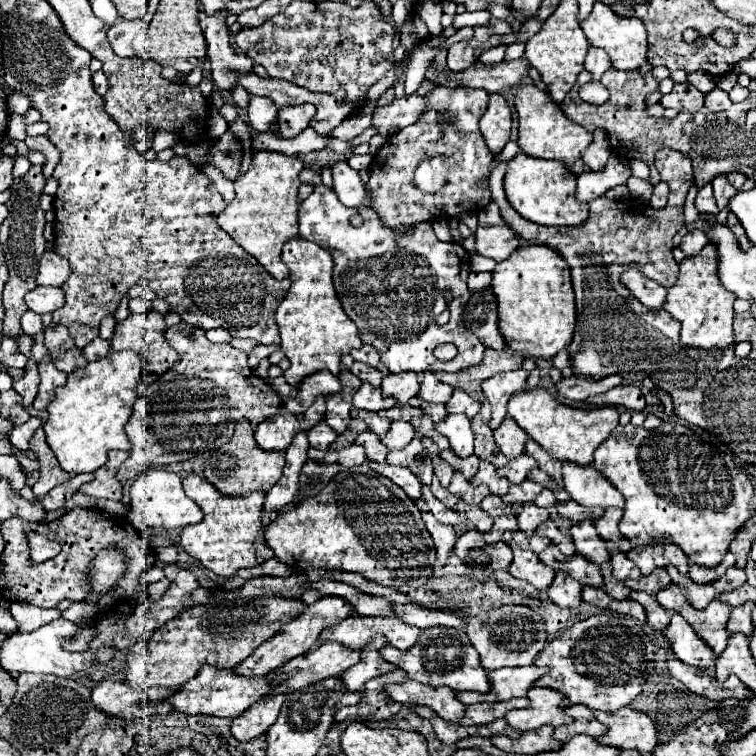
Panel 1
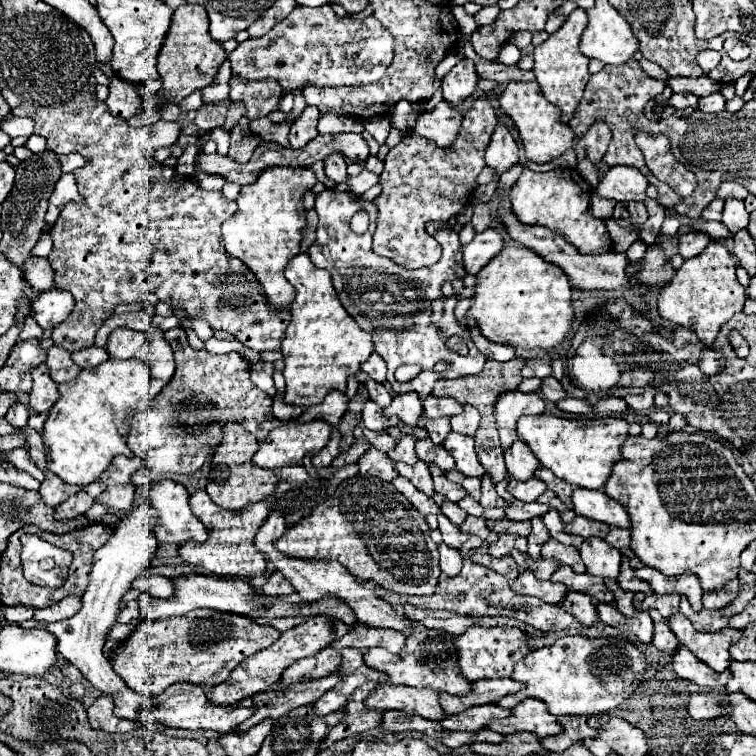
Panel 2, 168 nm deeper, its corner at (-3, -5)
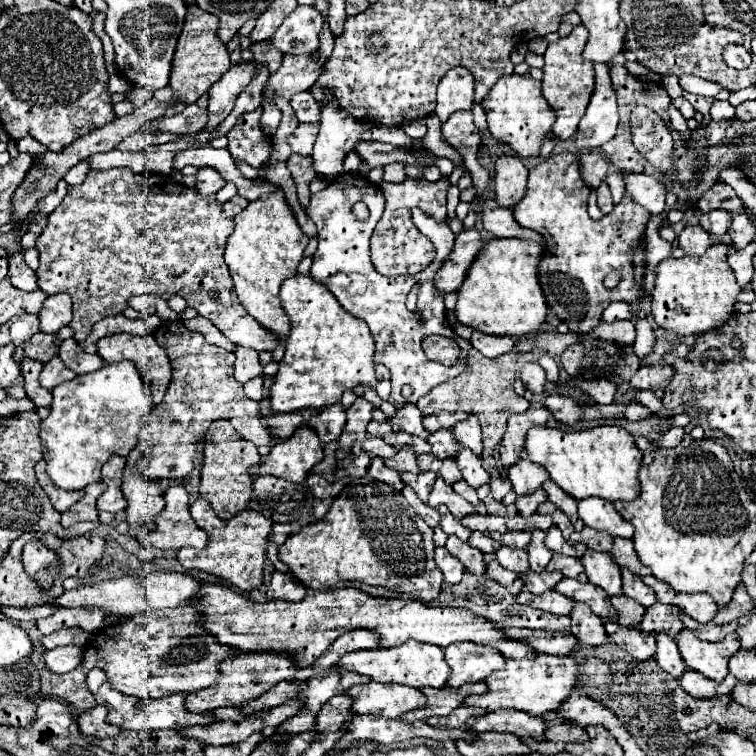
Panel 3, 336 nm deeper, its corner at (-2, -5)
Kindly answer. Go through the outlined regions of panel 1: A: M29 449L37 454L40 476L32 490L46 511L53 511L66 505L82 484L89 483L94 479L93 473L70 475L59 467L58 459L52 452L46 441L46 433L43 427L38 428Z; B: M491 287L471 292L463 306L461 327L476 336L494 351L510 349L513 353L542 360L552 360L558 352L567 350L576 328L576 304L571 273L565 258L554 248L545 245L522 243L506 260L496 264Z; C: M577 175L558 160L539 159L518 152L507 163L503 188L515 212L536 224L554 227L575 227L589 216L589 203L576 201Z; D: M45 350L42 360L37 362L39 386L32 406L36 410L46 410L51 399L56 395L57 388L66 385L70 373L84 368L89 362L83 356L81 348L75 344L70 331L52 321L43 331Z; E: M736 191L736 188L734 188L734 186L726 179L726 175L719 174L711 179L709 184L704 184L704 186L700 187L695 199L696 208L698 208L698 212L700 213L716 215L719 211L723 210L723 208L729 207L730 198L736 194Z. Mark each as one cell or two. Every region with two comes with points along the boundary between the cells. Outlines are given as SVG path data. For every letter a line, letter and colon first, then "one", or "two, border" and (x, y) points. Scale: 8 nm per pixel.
A: two, border (71, 475), (52, 487), (42, 499)
B: two, border (491, 287), (497, 300), (499, 332), (508, 347)
C: one
D: two, border (45, 352), (49, 354), (51, 361), (56, 367), (68, 374)
E: two, border (710, 183), (713, 198), (719, 210)

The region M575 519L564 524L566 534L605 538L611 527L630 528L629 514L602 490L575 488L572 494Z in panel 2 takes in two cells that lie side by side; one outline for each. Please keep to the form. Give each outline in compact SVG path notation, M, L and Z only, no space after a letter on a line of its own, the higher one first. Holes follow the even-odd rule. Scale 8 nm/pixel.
M575 488L572 494L572 510L576 516L605 523L610 528L631 526L626 509L602 490Z
M575 516L575 519L571 523L564 524L564 531L566 534L572 536L579 535L583 538L605 538L610 531L610 527L609 525L605 525L605 523L592 521L592 519L581 516Z

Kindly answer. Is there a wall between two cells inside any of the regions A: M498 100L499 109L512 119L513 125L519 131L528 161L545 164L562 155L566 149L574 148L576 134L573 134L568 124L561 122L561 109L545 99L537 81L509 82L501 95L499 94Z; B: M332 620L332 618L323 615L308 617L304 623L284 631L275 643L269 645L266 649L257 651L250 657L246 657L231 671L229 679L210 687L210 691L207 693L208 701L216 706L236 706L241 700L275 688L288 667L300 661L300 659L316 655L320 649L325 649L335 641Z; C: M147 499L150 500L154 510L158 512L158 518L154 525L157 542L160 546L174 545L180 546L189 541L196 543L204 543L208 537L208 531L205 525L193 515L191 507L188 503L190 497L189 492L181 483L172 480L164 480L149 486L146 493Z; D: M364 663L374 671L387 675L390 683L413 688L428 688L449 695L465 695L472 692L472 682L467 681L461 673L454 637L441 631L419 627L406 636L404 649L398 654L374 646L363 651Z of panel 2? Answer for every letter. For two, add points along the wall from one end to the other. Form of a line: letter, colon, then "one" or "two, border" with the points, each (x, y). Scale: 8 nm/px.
A: one
B: one
C: one
D: one

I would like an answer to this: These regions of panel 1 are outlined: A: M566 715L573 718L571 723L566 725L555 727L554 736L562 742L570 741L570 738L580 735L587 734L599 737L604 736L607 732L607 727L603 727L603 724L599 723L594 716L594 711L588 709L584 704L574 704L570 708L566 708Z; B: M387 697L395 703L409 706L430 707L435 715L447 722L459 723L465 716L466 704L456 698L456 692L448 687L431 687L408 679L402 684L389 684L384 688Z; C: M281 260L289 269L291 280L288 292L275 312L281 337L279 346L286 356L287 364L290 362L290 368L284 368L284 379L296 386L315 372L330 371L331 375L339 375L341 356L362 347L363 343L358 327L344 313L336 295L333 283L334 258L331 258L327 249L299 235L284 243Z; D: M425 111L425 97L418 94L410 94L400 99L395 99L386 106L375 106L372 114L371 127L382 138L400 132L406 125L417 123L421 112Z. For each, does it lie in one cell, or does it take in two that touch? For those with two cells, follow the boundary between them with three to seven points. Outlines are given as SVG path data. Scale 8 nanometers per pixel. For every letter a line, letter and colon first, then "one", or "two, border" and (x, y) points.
A: one
B: one
C: one
D: one

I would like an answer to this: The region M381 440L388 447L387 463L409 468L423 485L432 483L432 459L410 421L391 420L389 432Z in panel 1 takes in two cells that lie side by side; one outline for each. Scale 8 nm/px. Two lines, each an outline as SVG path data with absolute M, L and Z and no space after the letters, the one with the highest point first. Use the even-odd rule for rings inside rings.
M391 420L389 432L381 436L381 440L389 451L405 448L414 437L417 437L417 434L410 421Z
M414 437L405 448L389 450L387 463L409 468L423 485L432 483L434 477L432 459L419 437Z

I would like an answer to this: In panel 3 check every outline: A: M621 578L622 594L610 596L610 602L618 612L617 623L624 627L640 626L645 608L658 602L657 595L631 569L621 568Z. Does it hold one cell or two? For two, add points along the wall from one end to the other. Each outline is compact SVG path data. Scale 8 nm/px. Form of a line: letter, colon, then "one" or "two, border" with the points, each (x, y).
A: two, border (622, 594), (635, 599), (644, 608)

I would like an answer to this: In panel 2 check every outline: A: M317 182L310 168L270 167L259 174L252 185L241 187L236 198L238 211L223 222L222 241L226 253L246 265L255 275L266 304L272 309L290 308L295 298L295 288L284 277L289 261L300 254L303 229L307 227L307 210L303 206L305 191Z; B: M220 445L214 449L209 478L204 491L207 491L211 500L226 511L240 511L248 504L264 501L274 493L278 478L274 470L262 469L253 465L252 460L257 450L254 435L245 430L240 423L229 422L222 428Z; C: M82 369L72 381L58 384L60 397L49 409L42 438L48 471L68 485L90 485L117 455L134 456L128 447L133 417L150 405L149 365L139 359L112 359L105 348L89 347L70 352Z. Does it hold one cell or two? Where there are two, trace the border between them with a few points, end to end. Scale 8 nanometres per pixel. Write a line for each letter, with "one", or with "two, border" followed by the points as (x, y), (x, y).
A: one
B: one
C: two, border (110, 358), (90, 368), (82, 369)

